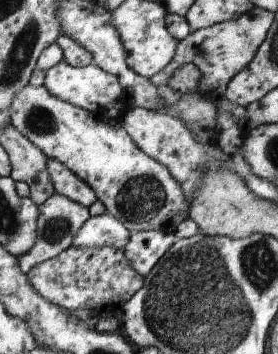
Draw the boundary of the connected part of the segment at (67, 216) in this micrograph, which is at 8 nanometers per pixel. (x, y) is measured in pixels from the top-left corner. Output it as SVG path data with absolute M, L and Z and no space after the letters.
M54 193L46 202L38 205L36 240L27 253L16 257L17 266L26 275L27 272L42 261L54 258L59 252L72 246L74 237L82 225L91 217L89 207L70 200L60 193Z

